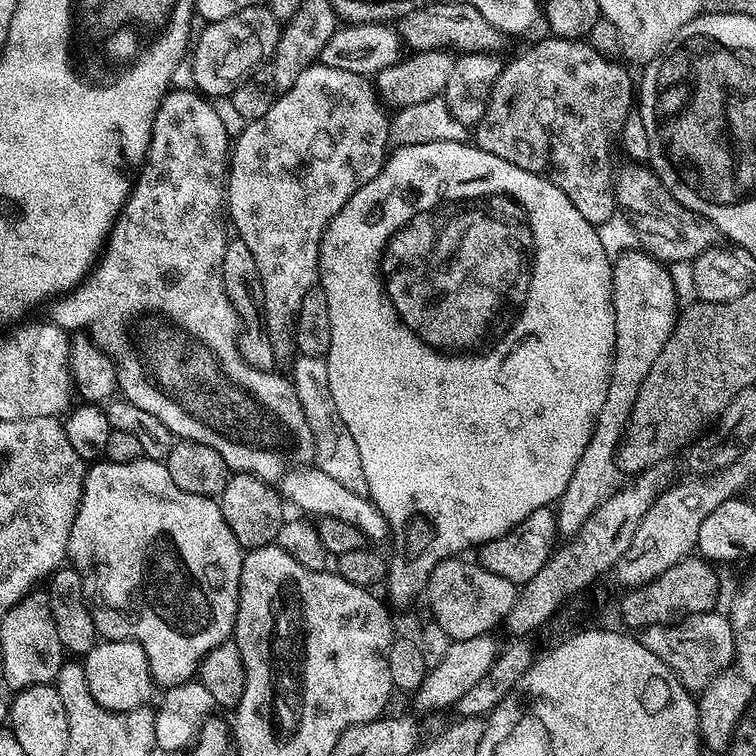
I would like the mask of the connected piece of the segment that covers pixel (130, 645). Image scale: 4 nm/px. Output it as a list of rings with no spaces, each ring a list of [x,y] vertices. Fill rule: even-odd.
[[[104,640],[97,642],[89,652],[83,653],[86,686],[94,694],[94,702],[111,712],[132,712],[145,707],[152,696],[154,681],[144,647],[133,640]]]

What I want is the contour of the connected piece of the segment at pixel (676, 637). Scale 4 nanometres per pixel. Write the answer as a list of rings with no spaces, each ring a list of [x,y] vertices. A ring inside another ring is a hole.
[[[720,610],[687,616],[685,620],[678,620],[674,624],[650,626],[639,633],[638,639],[642,646],[646,646],[646,650],[650,650],[650,654],[654,654],[666,667],[675,672],[676,677],[693,694],[703,692],[706,686],[710,686],[710,682],[714,682],[714,678],[718,678],[718,674],[733,667],[736,658],[736,635],[732,632],[732,622],[725,613],[723,616]]]

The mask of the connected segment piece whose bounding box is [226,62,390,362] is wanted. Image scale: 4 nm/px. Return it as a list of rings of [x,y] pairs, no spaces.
[[[319,62],[312,64],[302,74],[298,74],[296,81],[289,88],[283,89],[277,95],[276,101],[262,114],[262,118],[247,121],[243,125],[240,137],[235,137],[230,148],[230,163],[226,169],[226,216],[231,227],[236,227],[235,235],[250,249],[250,254],[254,254],[256,269],[260,275],[258,289],[260,288],[259,299],[262,301],[262,319],[264,321],[264,332],[270,338],[270,346],[274,350],[277,361],[288,362],[293,359],[296,352],[296,323],[298,322],[298,309],[302,307],[302,297],[306,295],[306,290],[317,287],[320,274],[320,243],[324,237],[324,232],[328,229],[328,224],[342,210],[342,206],[352,197],[357,187],[366,182],[370,182],[382,169],[384,162],[390,152],[390,141],[388,139],[388,125],[390,123],[389,113],[384,113],[378,93],[365,77],[347,72],[346,70],[334,70]]]

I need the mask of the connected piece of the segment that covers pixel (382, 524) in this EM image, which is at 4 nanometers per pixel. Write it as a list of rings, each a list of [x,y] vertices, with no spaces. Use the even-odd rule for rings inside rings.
[[[304,466],[299,471],[293,470],[279,483],[278,491],[289,505],[292,504],[296,508],[301,508],[301,513],[311,514],[313,517],[329,516],[330,518],[342,518],[342,522],[353,524],[360,533],[364,535],[365,541],[376,542],[372,540],[389,539],[390,529],[386,518],[377,510],[375,504],[372,503],[368,496],[359,496],[354,494],[354,490],[346,490],[346,486],[341,486],[339,482],[334,482],[334,478],[322,474],[322,470],[315,466]]]

